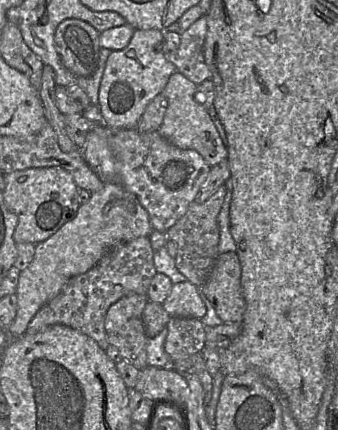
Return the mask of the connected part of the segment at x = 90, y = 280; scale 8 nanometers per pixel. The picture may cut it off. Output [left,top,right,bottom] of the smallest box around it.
[25,237,157,350]

